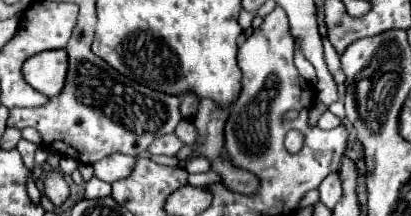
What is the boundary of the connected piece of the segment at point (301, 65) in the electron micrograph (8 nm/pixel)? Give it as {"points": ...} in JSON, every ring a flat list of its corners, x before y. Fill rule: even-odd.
{"points":[[295,45,294,64,298,69,299,74,308,82,315,84,317,81,316,72,314,67,305,59,300,50,299,45]]}

